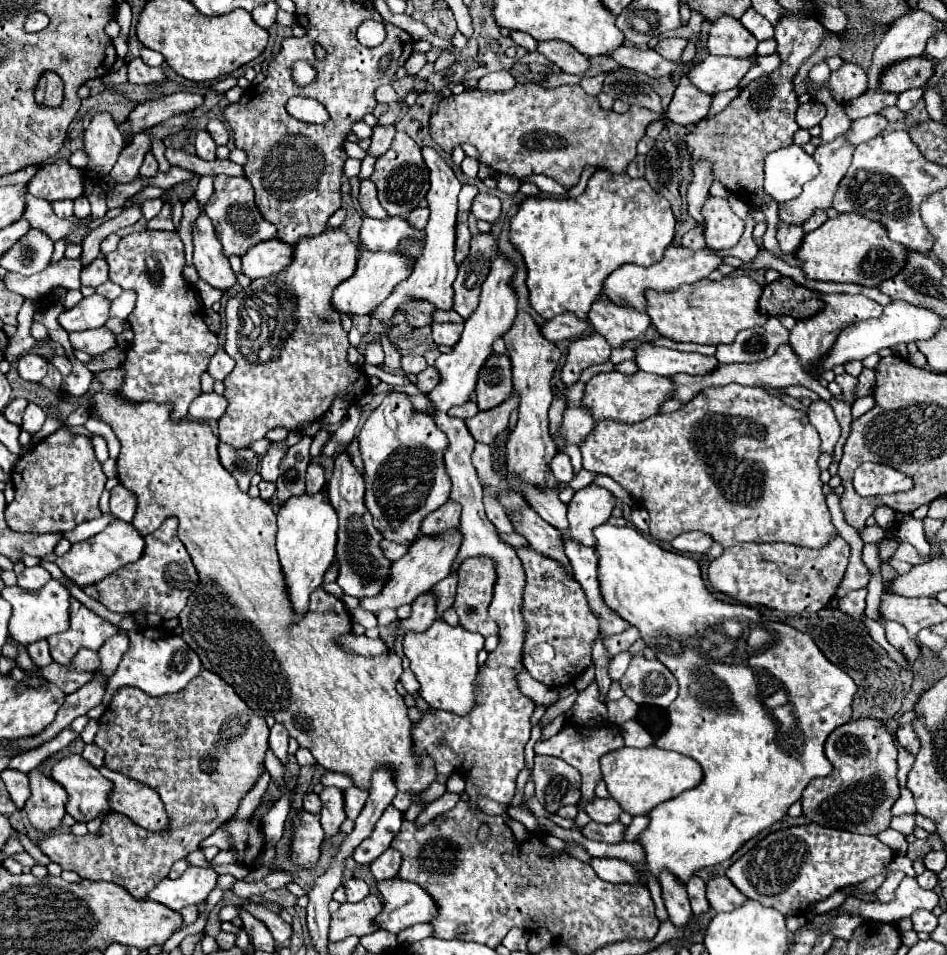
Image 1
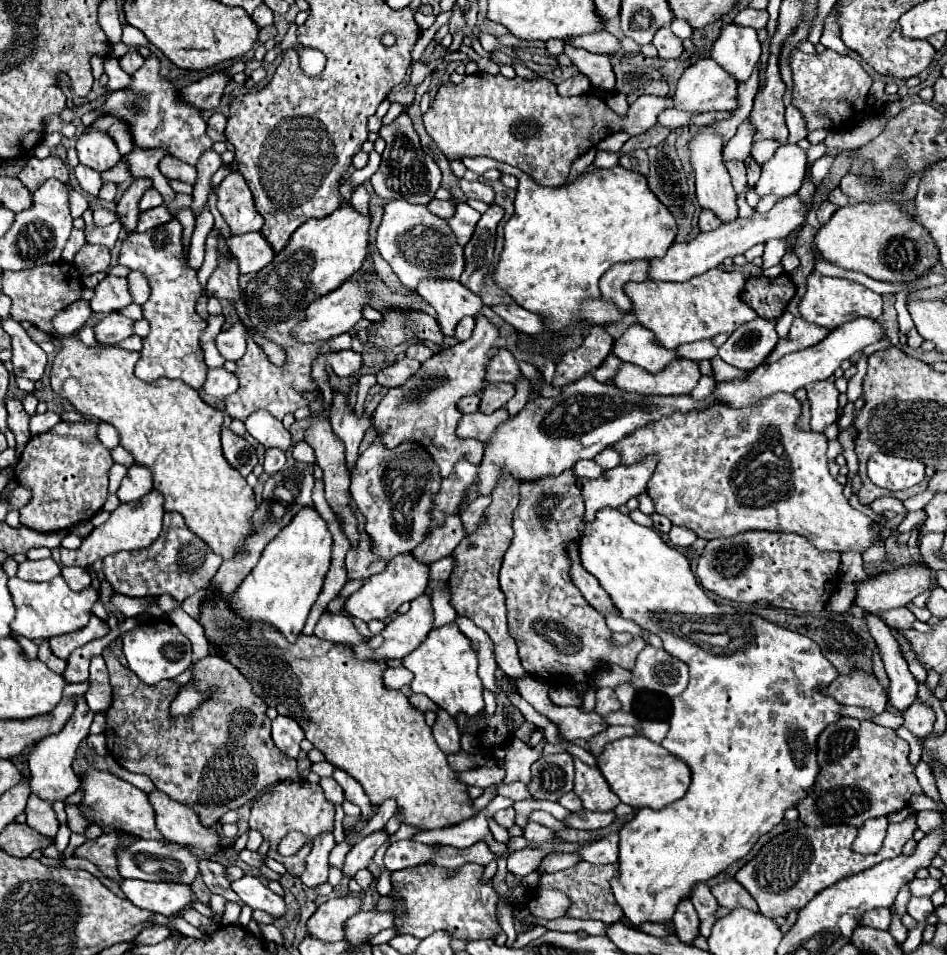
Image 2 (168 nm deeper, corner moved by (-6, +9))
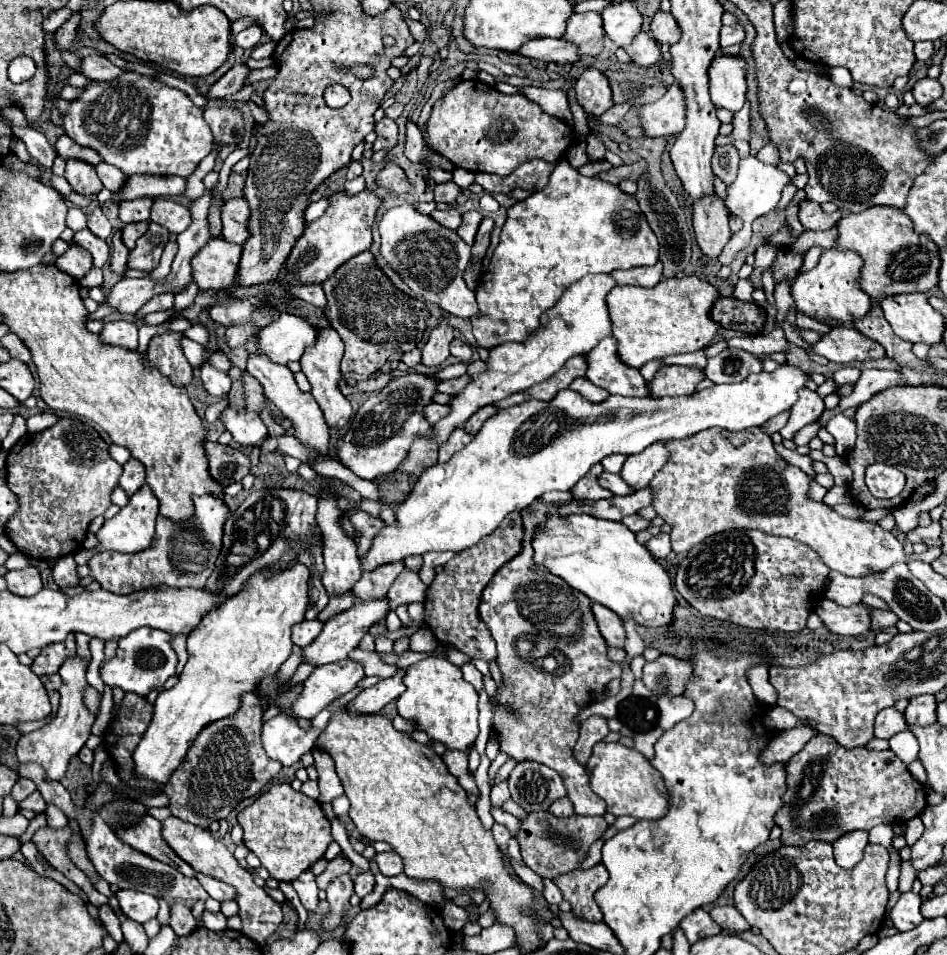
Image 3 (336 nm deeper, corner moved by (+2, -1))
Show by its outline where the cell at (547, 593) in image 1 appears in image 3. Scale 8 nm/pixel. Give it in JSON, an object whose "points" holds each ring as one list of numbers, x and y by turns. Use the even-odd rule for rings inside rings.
{"points":[[643,488,639,492,633,492,629,496,613,496,607,500,569,500,567,504,553,504,553,502,541,502,539,498,521,514,523,520,523,542,521,542,521,552,511,558,507,564,503,564,487,588,483,590,483,598,479,604,479,614,487,622,487,628,491,636,497,642,497,666,503,672,505,686,499,688,499,706,495,706,495,718,493,718,493,728,499,730,501,736,501,750,513,756,515,760,537,760,553,770,557,770,563,778,563,784,567,788,567,798,575,806,575,814,581,816,603,816,605,814,605,802,589,788,589,774,585,766,577,764,573,758,573,746,577,742,579,734,579,724,573,722,573,716,587,704,595,702,599,692,605,690,605,686,621,678,623,674,623,664,609,660,607,656,607,644,603,642,603,636,599,634,599,628,595,624,593,612,589,608,591,600,567,586,561,578,555,578,553,574,547,574,541,566,535,566,533,554,531,554,531,534,535,534,535,526,547,522,547,514,559,514,559,518,567,518,567,514,581,514,581,512,591,512,595,518,605,518,605,520,621,520,627,514,635,514,637,510,649,506,651,502,651,490],[507,708,515,708,523,718,517,720,509,714]]}

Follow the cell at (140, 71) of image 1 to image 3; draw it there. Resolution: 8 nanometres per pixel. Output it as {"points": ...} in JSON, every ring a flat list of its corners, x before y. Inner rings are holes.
{"points":[[103,54,87,56,83,58,83,74,97,82,109,82,113,78,119,78,125,70,117,68,111,60,107,60]]}

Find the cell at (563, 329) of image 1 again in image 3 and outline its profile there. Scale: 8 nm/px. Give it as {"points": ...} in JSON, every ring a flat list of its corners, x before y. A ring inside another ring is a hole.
{"points":[[411,204,387,210,379,220,381,248,379,254,393,268,413,294,423,302,433,302,453,316,479,316,475,294,463,280,463,270,469,264,471,248,449,228,437,224,431,216,423,216]]}

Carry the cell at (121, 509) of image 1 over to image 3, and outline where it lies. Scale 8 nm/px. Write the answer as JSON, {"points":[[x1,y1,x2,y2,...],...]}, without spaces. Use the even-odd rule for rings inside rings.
{"points":[[129,458,123,466,123,474,119,478,119,486,125,490,125,494,131,498,141,486,145,484,145,468,139,460]]}

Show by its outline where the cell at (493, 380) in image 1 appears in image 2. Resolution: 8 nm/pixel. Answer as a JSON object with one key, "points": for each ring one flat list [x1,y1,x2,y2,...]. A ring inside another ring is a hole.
{"points":[[505,382,487,384,485,390,483,390,483,394,481,394,479,412,483,412,483,414,493,414,495,410,505,408,507,402,513,398,513,394,515,394,513,384,505,384]]}

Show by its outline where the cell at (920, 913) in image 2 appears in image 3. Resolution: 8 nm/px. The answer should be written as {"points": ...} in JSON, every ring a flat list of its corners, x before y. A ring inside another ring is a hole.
{"points":[[915,892,901,894,899,902,891,910,891,918,899,932,907,932,907,930,913,930,915,926,919,926,925,920,921,914,921,896]]}

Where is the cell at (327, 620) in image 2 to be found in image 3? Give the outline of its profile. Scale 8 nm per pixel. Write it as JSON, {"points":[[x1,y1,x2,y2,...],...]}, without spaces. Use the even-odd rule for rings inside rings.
{"points":[[319,620,299,622,299,624,293,626,293,636,291,636,293,638,293,644,305,648,307,644,311,644,319,636,321,630,323,630,323,622,319,622]]}

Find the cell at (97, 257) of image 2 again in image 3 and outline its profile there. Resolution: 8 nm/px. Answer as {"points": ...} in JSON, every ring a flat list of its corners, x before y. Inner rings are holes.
{"points":[[71,244,71,248,57,258,55,266,63,272,67,272,69,276,73,276,75,280,81,280,91,268,93,268,93,262,91,262,91,254,87,254,87,250]]}

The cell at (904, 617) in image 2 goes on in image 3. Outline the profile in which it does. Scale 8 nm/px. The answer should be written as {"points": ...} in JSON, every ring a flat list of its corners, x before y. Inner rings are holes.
{"points":[[873,610,871,614,871,630,873,632,881,632,885,628,891,628,897,624,897,614,889,612,889,610]]}

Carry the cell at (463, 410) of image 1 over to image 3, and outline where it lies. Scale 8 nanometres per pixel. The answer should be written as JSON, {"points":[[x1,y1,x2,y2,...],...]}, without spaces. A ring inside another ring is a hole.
{"points":[[429,404,425,408,425,418,427,422,439,422,441,418,445,418,449,414,449,406,441,406,441,404]]}

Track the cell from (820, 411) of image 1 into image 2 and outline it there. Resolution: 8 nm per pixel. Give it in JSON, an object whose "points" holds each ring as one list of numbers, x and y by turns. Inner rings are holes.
{"points":[[823,380,815,384,807,384,807,398,811,404,811,430,823,432,827,424,837,422,837,398,839,392,835,384]]}

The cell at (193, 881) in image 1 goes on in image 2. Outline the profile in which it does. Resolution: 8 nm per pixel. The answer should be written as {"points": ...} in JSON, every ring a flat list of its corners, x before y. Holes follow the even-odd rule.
{"points":[[123,880,121,890,127,900,131,900,137,908,171,916,175,912,185,910,189,906,193,892,183,884,167,884,167,882,141,882,141,880]]}

